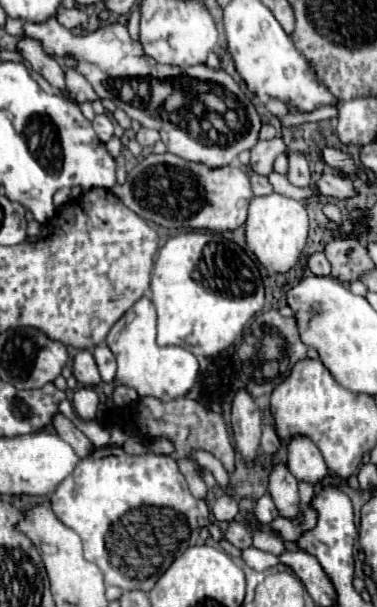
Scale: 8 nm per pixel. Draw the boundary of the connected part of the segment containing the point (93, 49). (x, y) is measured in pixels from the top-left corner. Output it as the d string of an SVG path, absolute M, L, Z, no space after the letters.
M49 18L47 22L41 24L33 24L33 22L25 22L23 24L25 36L39 40L43 44L45 54L55 56L55 58L75 58L77 66L75 70L81 72L89 84L93 86L93 90L97 92L99 98L109 98L111 94L111 82L113 80L123 80L123 78L157 78L157 80L165 80L165 78L175 78L175 76L191 76L197 80L211 80L211 82L223 82L223 86L227 90L231 90L233 94L237 94L237 98L241 102L245 102L245 94L239 88L239 84L223 70L223 68L209 68L207 64L197 64L197 66L189 66L189 68L179 68L179 66L169 66L169 64L159 64L155 60L151 60L145 52L143 52L143 44L141 40L133 40L127 32L127 26L123 24L103 24L93 32L83 32L73 36L71 30L67 30L65 26L61 26L55 18Z

